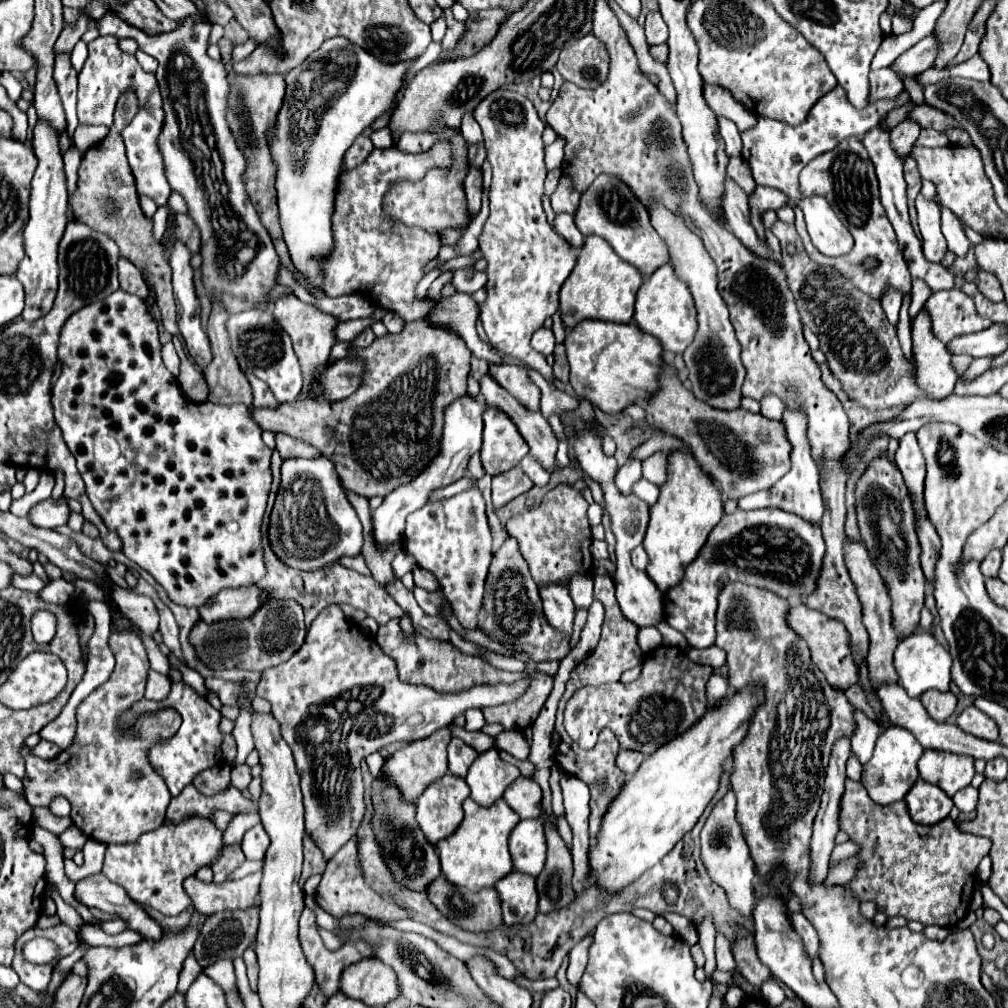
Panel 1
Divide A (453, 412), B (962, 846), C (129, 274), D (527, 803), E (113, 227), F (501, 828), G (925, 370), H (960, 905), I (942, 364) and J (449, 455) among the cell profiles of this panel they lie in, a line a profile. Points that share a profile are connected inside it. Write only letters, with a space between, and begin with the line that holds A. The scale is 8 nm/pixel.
A J
B H
C
D
E
F
G I

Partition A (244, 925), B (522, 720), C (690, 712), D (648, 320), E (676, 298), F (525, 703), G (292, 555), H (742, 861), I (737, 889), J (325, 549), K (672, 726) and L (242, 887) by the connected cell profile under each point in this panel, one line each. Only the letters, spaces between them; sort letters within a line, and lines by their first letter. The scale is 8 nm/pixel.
A
B F
C K
D E
G J
H I
L

